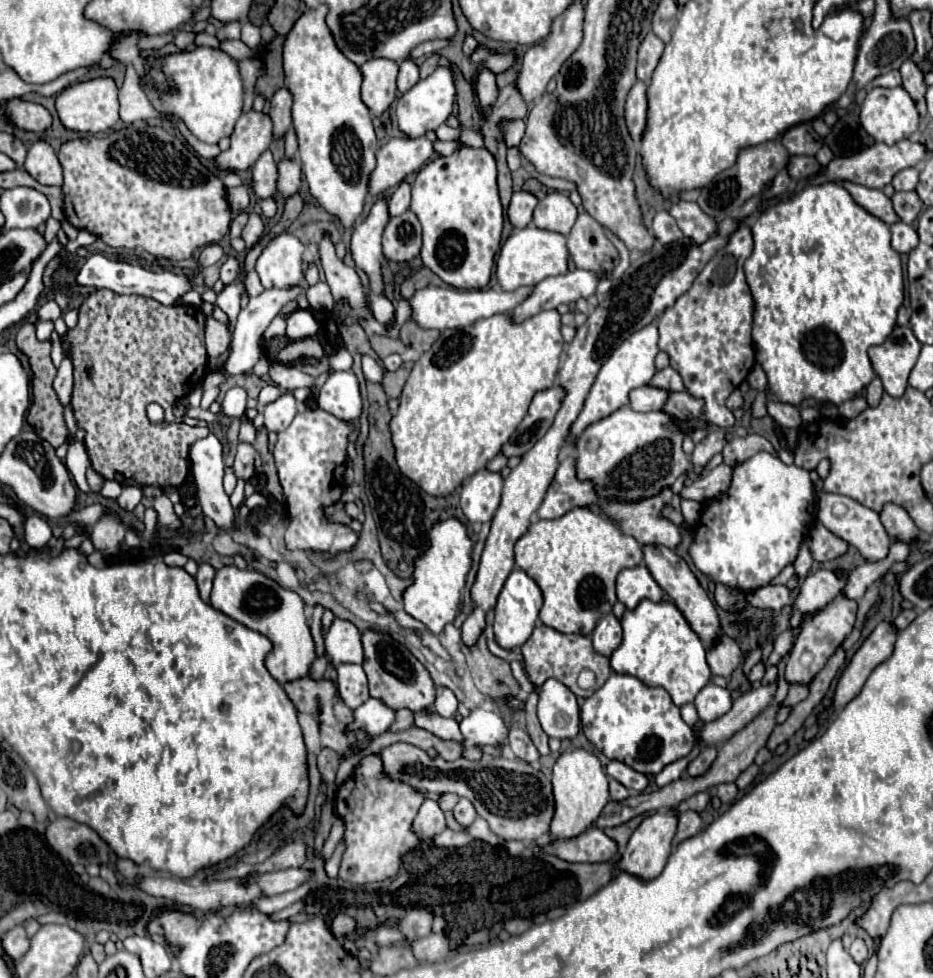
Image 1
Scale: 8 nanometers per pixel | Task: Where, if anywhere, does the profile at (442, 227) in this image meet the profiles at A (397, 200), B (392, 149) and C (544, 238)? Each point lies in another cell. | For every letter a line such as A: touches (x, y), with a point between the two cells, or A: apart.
A: touches (410, 197)
B: touches (426, 163)
C: touches (496, 258)

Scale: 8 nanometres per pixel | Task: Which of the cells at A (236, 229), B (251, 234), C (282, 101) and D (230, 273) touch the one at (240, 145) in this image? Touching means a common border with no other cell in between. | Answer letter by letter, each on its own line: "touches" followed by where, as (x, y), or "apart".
A: apart
B: apart
C: touches (272, 125)
D: apart

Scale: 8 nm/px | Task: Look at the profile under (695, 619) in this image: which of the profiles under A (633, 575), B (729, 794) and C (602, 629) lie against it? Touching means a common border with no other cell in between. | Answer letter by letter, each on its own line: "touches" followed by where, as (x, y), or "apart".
A: touches (654, 579)
B: apart
C: apart

